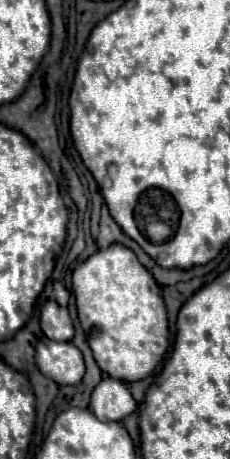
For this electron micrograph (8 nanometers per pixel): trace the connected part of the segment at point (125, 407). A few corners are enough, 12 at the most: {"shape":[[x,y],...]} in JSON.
{"shape":[[104,376],[90,410],[100,420],[126,418],[136,400],[122,380]]}

